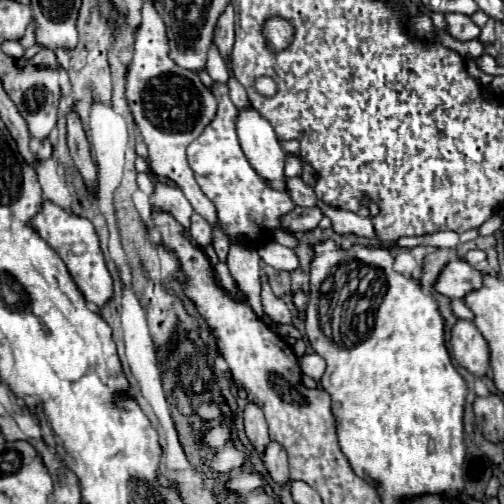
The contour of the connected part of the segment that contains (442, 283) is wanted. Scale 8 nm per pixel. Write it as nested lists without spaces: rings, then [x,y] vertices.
[[[466,260],[450,262],[436,282],[436,292],[448,298],[464,298],[466,294],[478,290],[484,282],[484,274],[470,266]]]

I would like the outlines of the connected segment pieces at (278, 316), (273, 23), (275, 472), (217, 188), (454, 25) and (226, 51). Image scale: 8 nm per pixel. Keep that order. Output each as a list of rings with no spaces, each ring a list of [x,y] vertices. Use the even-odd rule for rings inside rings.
[[[262,276],[260,280],[262,280],[262,304],[264,304],[264,312],[268,314],[268,318],[276,324],[292,324],[292,314],[290,314],[288,306],[272,294],[268,276]]]
[[[268,20],[264,24],[264,34],[268,38],[268,46],[272,50],[284,50],[292,40],[292,26],[286,20]]]
[[[270,442],[266,446],[264,464],[266,464],[272,480],[276,480],[278,484],[288,484],[288,480],[290,480],[288,478],[288,458],[286,458],[286,450],[278,442]]]
[[[214,82],[212,92],[218,100],[218,112],[212,124],[188,146],[188,164],[190,170],[194,172],[194,178],[204,192],[204,196],[216,206],[216,216],[218,220],[210,224],[204,220],[200,214],[192,214],[192,226],[190,226],[190,236],[200,242],[202,246],[212,240],[214,228],[222,228],[226,236],[230,238],[232,244],[240,242],[254,242],[254,244],[264,244],[272,238],[274,230],[282,228],[282,216],[294,210],[294,204],[290,196],[282,190],[274,190],[248,162],[244,156],[238,136],[236,136],[236,112],[238,108],[232,104],[228,96],[228,84]]]
[[[446,14],[446,22],[448,22],[448,32],[462,42],[480,36],[480,28],[464,14]]]
[[[230,2],[226,6],[226,10],[220,14],[220,18],[216,22],[216,30],[214,30],[214,42],[218,44],[222,58],[230,58],[230,50],[234,44],[234,18],[236,18],[236,12]]]

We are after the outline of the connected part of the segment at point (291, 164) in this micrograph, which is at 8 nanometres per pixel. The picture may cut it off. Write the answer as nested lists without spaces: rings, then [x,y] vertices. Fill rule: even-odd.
[[[291,153],[286,154],[286,164],[284,168],[284,174],[288,177],[301,176],[302,174],[302,161]]]

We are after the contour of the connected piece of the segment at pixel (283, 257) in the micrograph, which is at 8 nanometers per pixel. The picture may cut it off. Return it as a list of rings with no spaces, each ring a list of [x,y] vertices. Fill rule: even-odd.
[[[268,242],[268,244],[260,246],[258,254],[268,266],[272,266],[276,270],[292,272],[292,270],[296,270],[300,266],[296,252],[286,248],[286,246],[282,246],[282,244],[278,244],[278,242]]]

